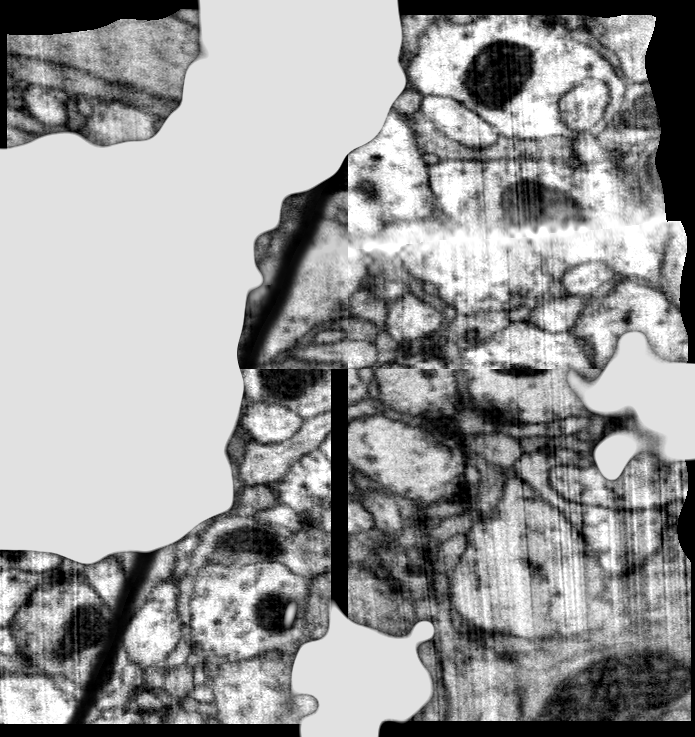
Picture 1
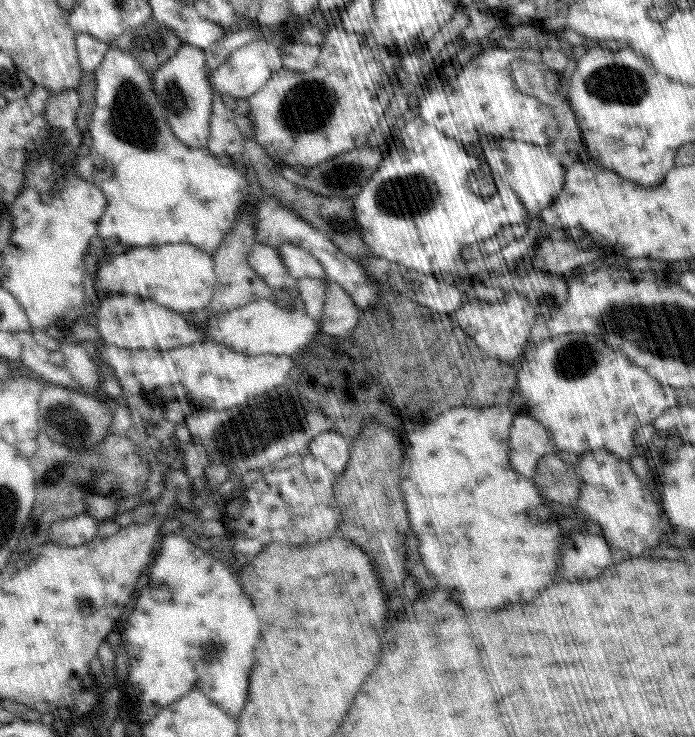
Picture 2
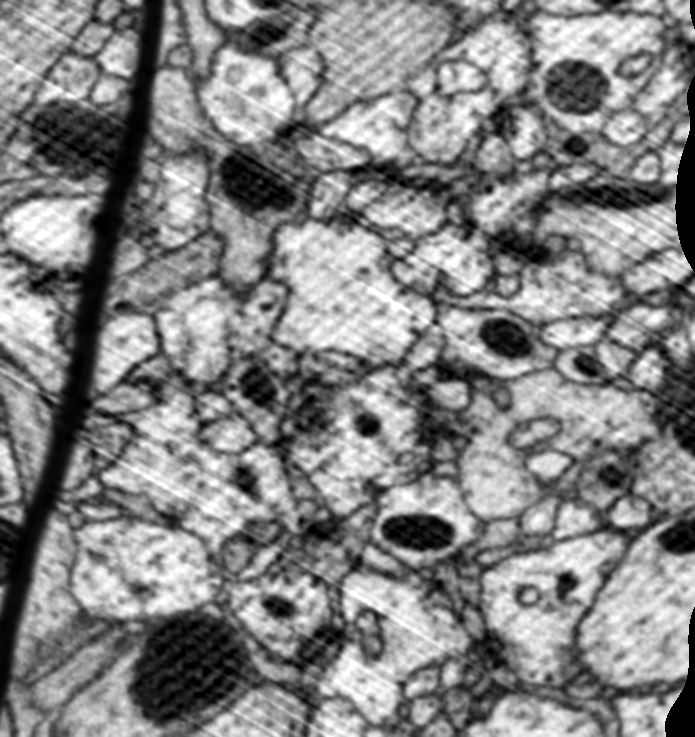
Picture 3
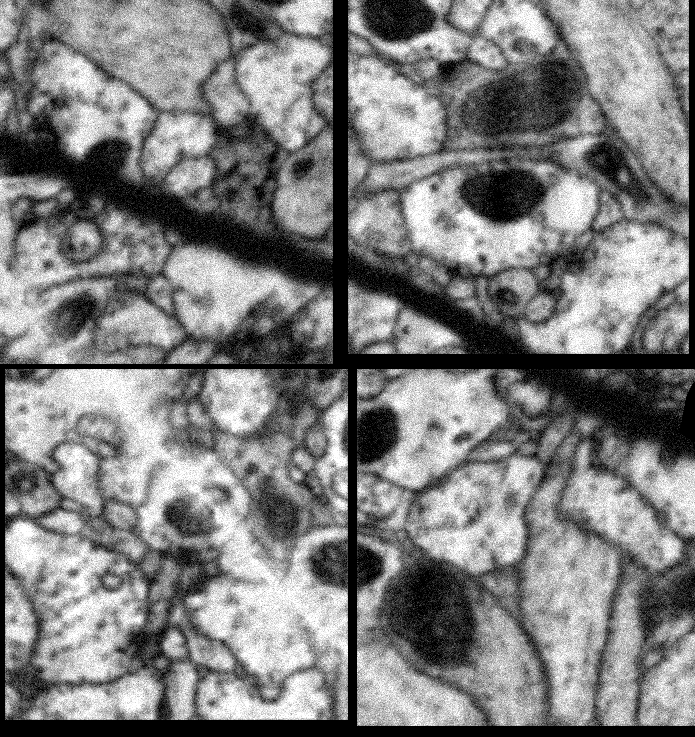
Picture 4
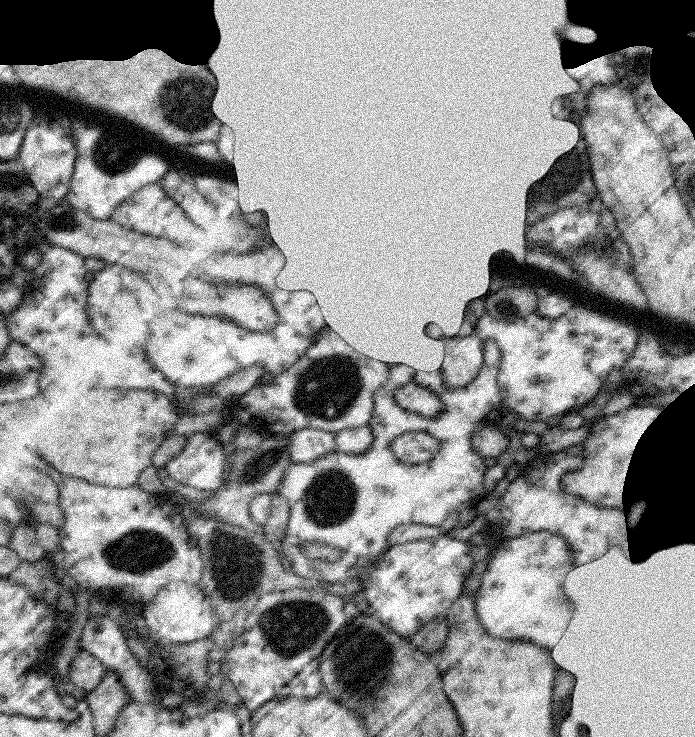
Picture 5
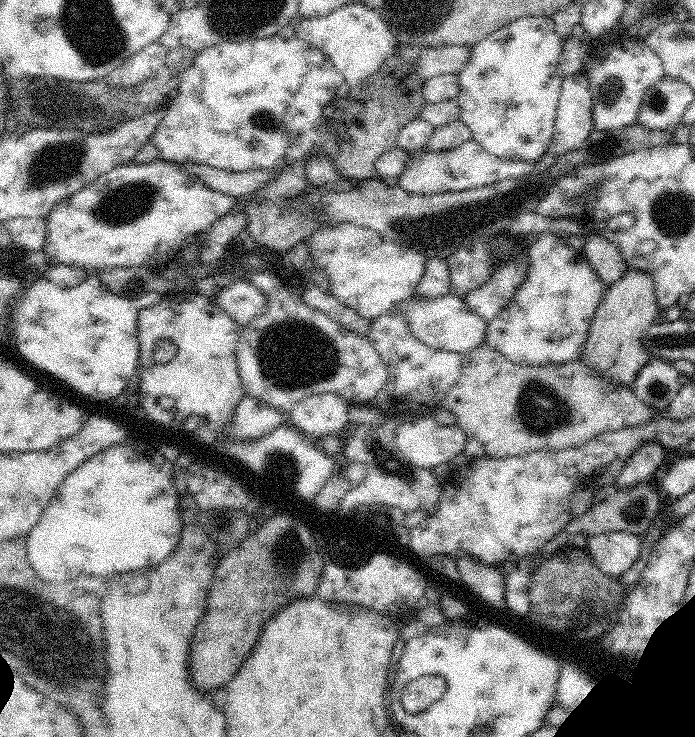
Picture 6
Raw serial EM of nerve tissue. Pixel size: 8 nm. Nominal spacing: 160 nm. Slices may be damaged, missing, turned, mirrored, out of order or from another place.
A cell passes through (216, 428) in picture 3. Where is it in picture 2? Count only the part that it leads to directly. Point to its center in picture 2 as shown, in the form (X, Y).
(341, 317)

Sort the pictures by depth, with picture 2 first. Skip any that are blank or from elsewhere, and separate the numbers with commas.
2, 1, 6, 5, 4, 3

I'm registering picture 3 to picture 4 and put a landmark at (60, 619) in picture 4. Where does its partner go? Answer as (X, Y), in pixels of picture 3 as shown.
(584, 624)

